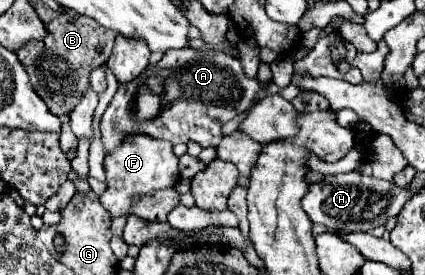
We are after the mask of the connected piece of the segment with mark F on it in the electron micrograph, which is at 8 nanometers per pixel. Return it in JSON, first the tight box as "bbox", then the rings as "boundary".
{"bbox":[100,134,180,216],"boundary":[[[144,134],[126,136],[118,148],[106,152],[104,170],[108,178],[108,190],[100,196],[100,202],[110,212],[110,216],[126,216],[130,212],[130,206],[142,194],[174,186],[180,178],[178,158],[172,152],[172,144]]]}

